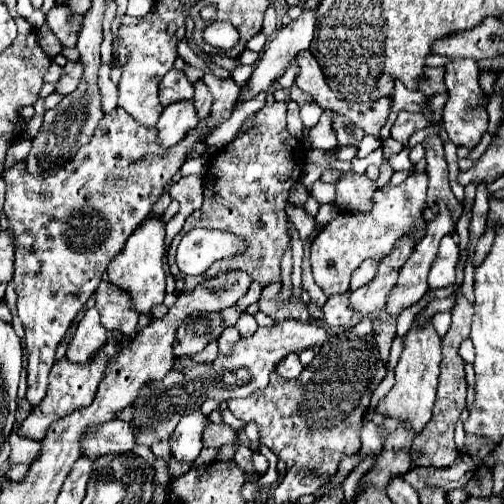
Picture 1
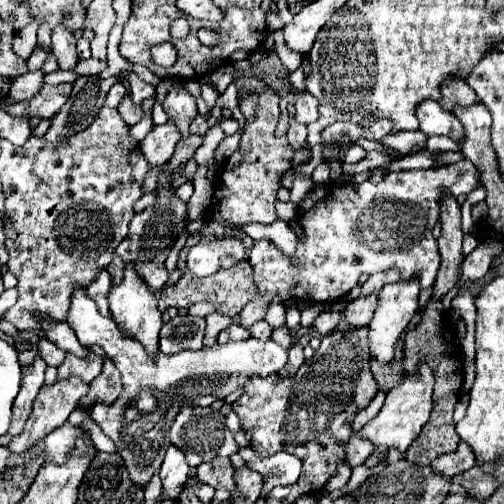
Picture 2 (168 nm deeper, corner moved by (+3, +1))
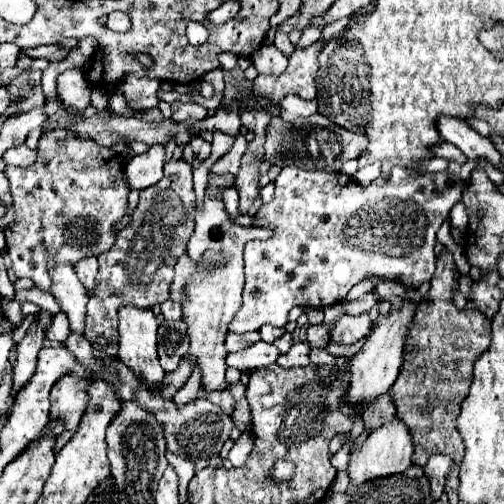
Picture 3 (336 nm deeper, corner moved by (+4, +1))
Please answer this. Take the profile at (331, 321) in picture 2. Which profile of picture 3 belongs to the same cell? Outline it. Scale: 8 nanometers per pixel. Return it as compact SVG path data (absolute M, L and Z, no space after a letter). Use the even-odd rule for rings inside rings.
M317 324L317 326L309 326L307 330L307 340L311 348L327 348L329 344L329 326L327 324Z

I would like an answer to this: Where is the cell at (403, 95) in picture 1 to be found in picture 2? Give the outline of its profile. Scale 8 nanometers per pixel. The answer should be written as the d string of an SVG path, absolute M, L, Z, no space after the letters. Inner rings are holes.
M424 100L416 106L416 118L420 120L420 130L426 136L444 134L452 138L454 142L458 136L462 136L462 124L458 124L458 118L444 110L436 100Z

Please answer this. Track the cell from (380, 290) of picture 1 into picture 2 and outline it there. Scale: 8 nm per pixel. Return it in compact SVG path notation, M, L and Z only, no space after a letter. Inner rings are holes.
M376 292L352 300L344 310L344 318L350 326L360 328L360 326L370 324L372 316L374 316L374 310L376 310Z

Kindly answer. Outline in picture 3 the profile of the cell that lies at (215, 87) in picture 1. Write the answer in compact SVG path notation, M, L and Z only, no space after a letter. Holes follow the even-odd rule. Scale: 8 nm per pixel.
M183 160L167 162L163 180L141 192L139 206L135 208L129 224L117 234L113 248L97 256L97 286L87 290L89 302L85 318L85 336L91 342L99 336L117 340L117 312L121 306L131 304L137 308L153 308L169 300L173 266L179 256L185 254L185 244L195 226L195 204L191 164Z

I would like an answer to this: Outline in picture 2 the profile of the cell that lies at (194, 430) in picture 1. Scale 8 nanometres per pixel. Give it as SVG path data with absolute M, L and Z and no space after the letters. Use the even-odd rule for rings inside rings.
M172 444L166 452L162 468L160 468L160 478L162 478L162 484L164 484L162 494L176 500L178 494L182 492L182 486L188 478L188 472L190 472L190 466L186 462L184 452Z

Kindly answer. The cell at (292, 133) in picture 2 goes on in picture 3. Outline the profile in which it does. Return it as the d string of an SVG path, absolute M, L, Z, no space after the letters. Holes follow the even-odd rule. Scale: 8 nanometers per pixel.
M287 96L281 102L281 118L287 122L311 116L313 112L317 112L317 100L303 100L299 96Z

